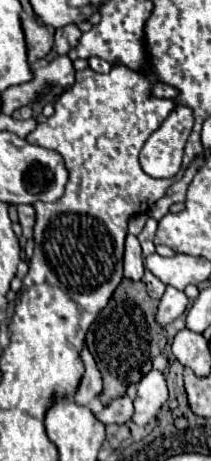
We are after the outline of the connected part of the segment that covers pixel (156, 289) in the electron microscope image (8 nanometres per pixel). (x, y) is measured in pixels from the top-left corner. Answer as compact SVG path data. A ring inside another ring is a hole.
M145 271L143 281L147 283L147 293L149 293L153 299L159 299L159 297L165 293L165 285L163 285L163 283L153 275L153 273Z

